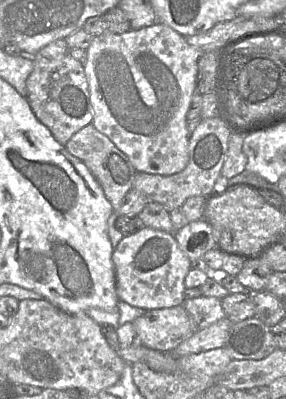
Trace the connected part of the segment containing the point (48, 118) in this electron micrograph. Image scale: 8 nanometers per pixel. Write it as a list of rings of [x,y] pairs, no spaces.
[[[70,53],[56,59],[37,58],[26,81],[26,90],[26,98],[35,116],[63,146],[75,133],[93,121],[84,64],[73,58]]]

